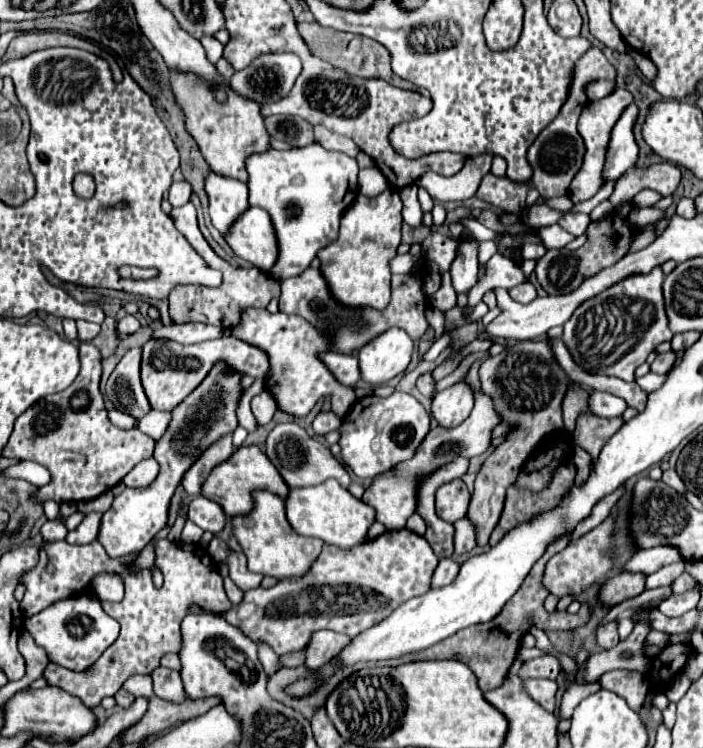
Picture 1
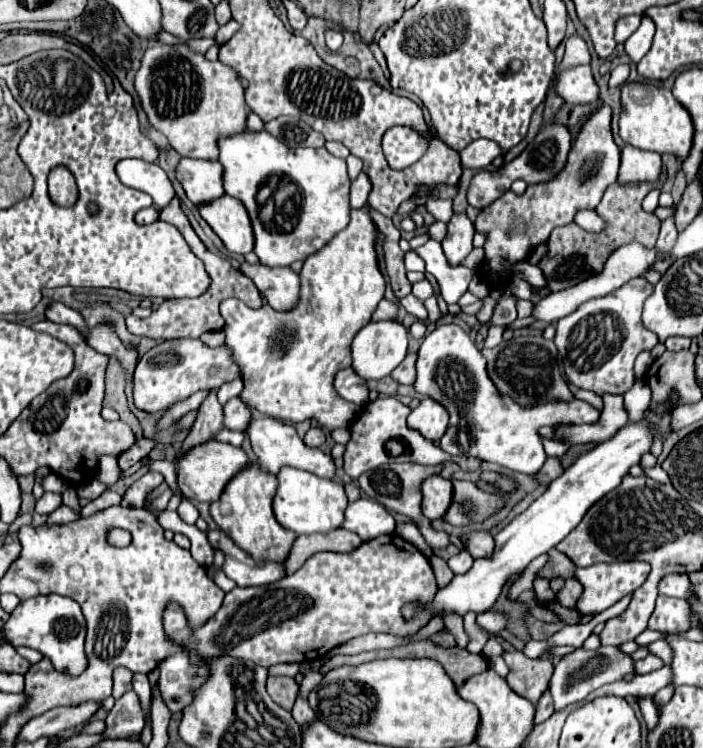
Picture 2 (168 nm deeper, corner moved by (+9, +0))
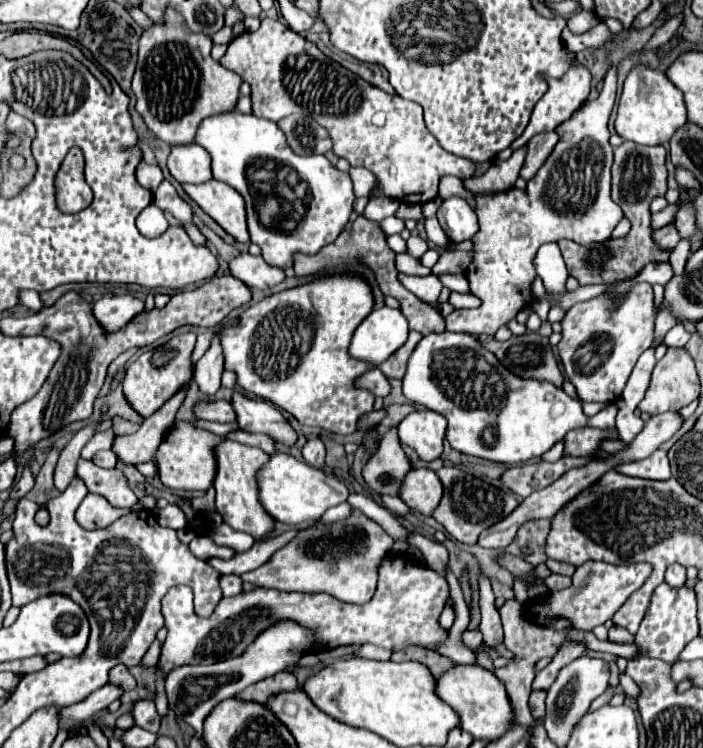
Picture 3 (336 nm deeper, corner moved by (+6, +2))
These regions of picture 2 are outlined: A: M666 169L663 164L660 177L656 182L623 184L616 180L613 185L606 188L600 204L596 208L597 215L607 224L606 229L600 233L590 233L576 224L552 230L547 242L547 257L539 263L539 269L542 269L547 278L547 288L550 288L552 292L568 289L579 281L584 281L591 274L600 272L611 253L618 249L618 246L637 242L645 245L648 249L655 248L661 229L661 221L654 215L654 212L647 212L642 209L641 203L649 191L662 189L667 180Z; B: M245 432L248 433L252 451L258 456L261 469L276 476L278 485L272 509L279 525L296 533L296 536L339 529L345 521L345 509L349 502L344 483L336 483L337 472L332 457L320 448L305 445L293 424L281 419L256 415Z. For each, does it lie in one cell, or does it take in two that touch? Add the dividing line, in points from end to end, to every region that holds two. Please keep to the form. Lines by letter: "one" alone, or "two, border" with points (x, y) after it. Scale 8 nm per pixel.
A: one
B: two, border (275, 475), (282, 467), (288, 465), (308, 470), (322, 477), (335, 479)

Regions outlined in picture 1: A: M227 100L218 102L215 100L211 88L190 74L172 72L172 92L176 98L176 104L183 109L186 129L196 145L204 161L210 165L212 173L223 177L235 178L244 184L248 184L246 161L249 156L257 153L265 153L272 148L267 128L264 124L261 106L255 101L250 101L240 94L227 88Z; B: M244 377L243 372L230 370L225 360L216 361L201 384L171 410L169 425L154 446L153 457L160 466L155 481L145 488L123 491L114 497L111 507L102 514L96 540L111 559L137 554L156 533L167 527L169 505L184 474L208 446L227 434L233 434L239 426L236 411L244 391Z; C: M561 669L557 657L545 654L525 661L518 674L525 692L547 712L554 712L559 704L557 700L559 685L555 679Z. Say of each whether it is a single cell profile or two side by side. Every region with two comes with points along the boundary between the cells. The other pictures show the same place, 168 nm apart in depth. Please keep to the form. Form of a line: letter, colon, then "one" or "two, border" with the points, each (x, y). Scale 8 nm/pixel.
A: one
B: one
C: two, border (522, 680), (526, 678), (551, 678), (554, 680)

